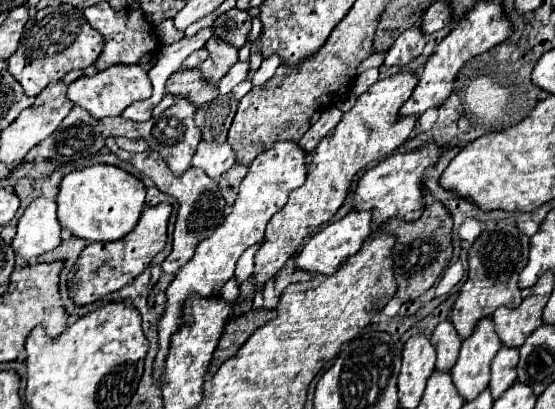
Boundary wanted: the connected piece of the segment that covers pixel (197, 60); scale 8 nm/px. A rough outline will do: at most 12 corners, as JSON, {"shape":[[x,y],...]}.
{"shape":[[205,48],[195,50],[183,60],[181,68],[197,68],[205,58]]}

